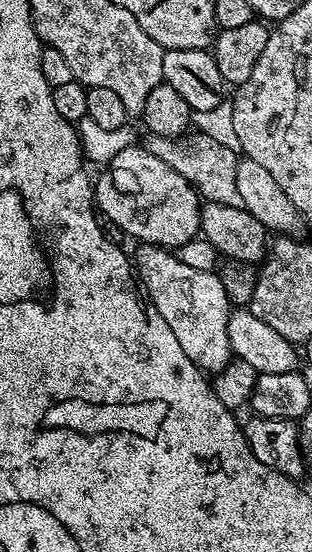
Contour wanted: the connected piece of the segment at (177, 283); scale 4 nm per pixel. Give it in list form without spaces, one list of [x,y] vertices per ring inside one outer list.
[[[145,243],[137,248],[132,253],[132,264],[153,312],[159,313],[164,323],[172,327],[172,335],[176,335],[180,347],[184,347],[184,355],[188,355],[194,365],[210,375],[221,373],[232,360],[226,330],[232,306],[221,276],[217,272],[188,267],[169,248]]]

